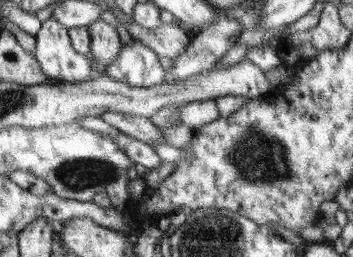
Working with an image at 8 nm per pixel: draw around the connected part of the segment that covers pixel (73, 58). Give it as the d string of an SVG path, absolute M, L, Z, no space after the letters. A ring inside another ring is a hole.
M54 17L41 22L36 38L36 58L48 80L56 83L80 83L90 80L93 58L76 54L69 41L68 29Z

